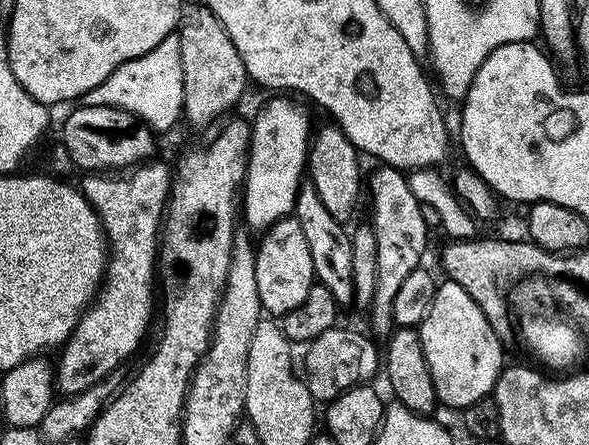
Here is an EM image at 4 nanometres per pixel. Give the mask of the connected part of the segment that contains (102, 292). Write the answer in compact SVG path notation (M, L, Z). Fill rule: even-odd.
M146 162L140 166L134 167L128 174L121 174L116 180L113 174L85 174L79 183L79 191L85 195L87 202L96 210L98 218L101 220L101 230L105 233L107 241L107 271L91 301L85 311L81 313L81 319L74 326L73 332L69 335L69 339L65 341L60 349L61 357L55 360L55 388L62 397L74 396L83 390L87 390L91 385L97 384L98 381L104 379L108 375L112 375L117 367L136 350L141 344L141 339L145 336L145 331L149 328L149 314L153 310L153 288L155 292L155 273L157 271L157 254L159 251L159 233L165 215L165 209L169 203L171 195L171 168L165 164L157 164L158 162Z

